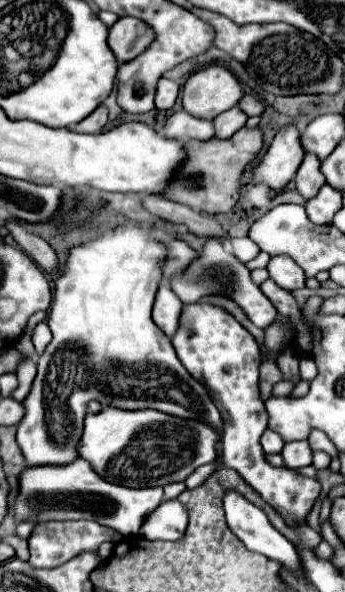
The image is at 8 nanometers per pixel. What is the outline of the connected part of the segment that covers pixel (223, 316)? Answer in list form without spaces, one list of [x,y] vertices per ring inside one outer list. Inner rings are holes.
[[[194,303],[184,305],[180,327],[172,337],[172,345],[188,373],[208,389],[214,405],[222,415],[224,467],[236,469],[246,479],[246,483],[250,483],[262,495],[262,499],[284,517],[288,525],[298,525],[304,521],[316,497],[320,495],[320,485],[316,479],[298,475],[292,469],[276,469],[264,459],[260,437],[268,427],[268,413],[258,391],[258,367],[262,357],[254,337],[220,307]]]

